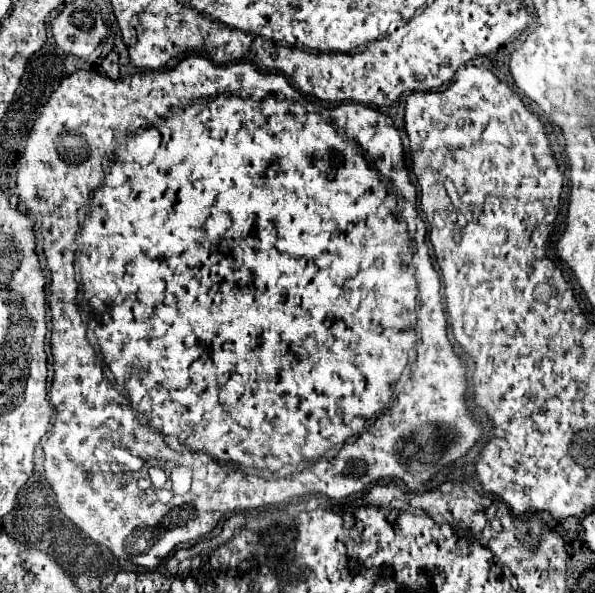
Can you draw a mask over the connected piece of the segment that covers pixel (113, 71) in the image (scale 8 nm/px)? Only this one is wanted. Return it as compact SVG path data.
M111 51L111 53L103 59L101 67L103 67L103 71L105 71L105 75L107 75L109 79L113 79L113 81L119 79L119 65L117 65L117 53L115 53L115 51Z

